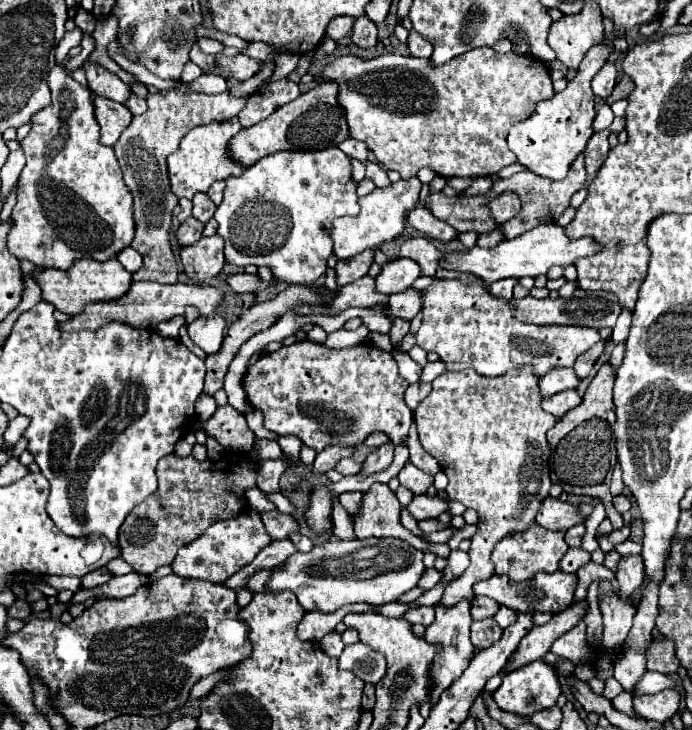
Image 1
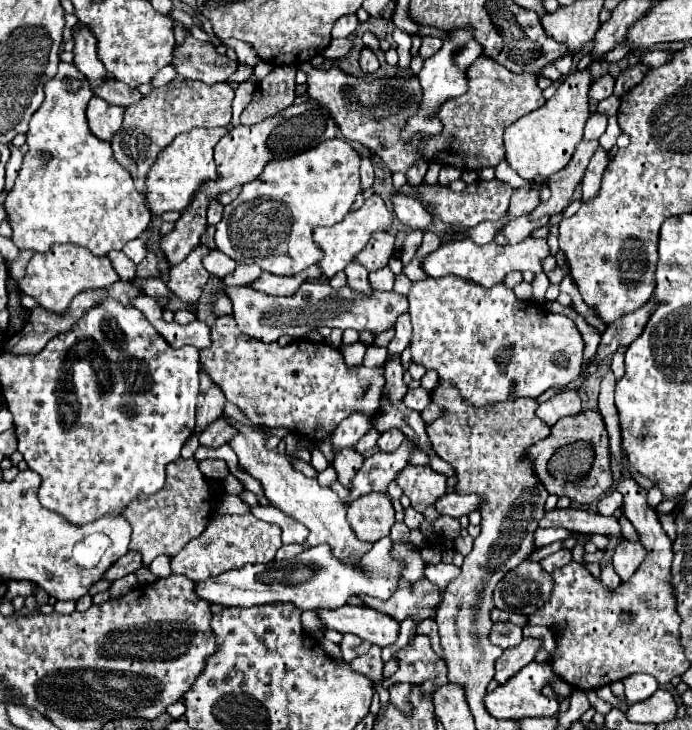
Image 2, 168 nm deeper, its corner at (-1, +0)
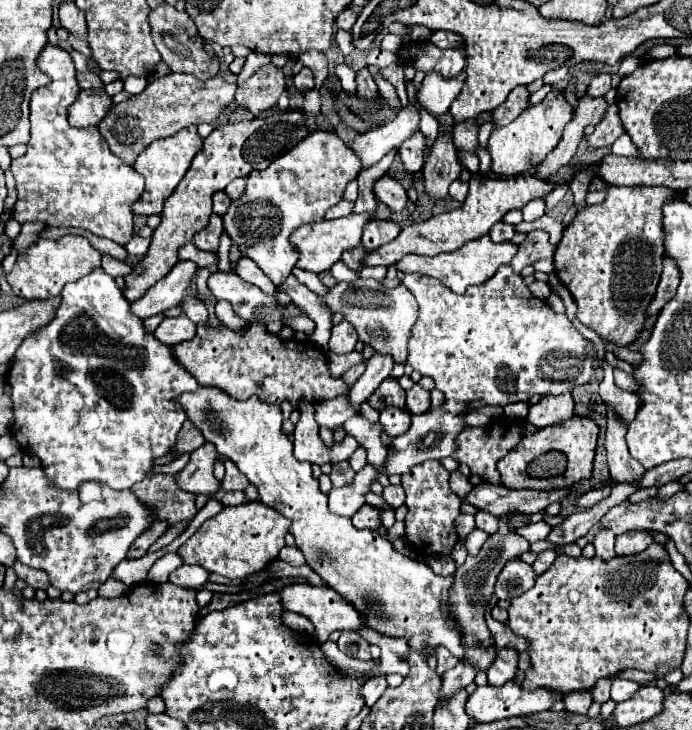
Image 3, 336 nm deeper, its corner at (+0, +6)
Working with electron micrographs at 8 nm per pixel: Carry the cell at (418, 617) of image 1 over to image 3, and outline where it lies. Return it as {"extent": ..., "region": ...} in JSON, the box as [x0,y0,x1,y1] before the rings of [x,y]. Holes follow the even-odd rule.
{"extent":[435,647,459,675],"region":[[[437,647],[435,653],[437,653],[437,675],[443,675],[447,669],[451,669],[459,663],[459,659],[455,655],[451,655],[445,647]]]}

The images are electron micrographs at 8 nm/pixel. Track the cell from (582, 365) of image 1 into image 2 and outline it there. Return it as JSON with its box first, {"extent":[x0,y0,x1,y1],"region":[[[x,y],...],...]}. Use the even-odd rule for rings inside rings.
{"extent":[594,297,654,361],"region":[[[654,297],[638,311],[628,313],[618,321],[614,321],[612,325],[608,325],[606,333],[602,335],[600,347],[594,355],[594,361],[606,359],[608,355],[616,353],[618,347],[628,347],[642,333],[642,327],[646,327],[646,319],[650,319],[650,311],[654,311]]]}

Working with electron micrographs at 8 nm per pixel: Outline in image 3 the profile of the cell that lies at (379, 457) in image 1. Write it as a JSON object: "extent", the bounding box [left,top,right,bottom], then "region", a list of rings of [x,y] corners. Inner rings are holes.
{"extent":[381,409,411,437],"region":[[[383,409],[381,411],[381,427],[383,433],[389,437],[397,437],[401,433],[405,433],[411,425],[411,413],[407,409]]]}

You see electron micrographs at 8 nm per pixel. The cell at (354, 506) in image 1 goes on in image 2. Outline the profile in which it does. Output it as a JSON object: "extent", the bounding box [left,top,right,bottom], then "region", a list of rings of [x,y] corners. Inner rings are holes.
{"extent":[332,447,364,487],"region":[[[346,447],[346,451],[338,451],[338,455],[332,461],[332,467],[336,469],[338,481],[344,487],[350,487],[352,477],[356,475],[358,467],[362,465],[362,461],[364,461],[364,457],[360,453],[356,453],[354,449],[350,449],[350,447]]]}

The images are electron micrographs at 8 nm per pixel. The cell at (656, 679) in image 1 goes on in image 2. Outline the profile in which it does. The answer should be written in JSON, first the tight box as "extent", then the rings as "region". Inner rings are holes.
{"extent":[624,673,658,703],"region":[[[636,673],[636,675],[630,675],[628,679],[624,679],[624,687],[628,693],[628,703],[638,703],[638,701],[648,699],[658,689],[658,683],[652,675]]]}

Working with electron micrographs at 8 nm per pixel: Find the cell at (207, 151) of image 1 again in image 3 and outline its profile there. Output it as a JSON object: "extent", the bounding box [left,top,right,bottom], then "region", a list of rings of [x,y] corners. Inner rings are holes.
{"extent":[133,125,203,215],"region":[[[189,125],[185,129],[181,129],[181,133],[175,133],[171,137],[165,139],[157,139],[149,145],[149,149],[145,149],[137,161],[135,161],[135,171],[139,175],[145,177],[145,191],[141,195],[141,201],[137,201],[137,205],[133,205],[133,213],[139,215],[153,215],[153,213],[161,213],[165,201],[169,199],[169,195],[173,193],[173,189],[179,185],[179,181],[185,177],[187,169],[191,167],[193,157],[203,149],[203,139],[197,133],[197,125]]]}

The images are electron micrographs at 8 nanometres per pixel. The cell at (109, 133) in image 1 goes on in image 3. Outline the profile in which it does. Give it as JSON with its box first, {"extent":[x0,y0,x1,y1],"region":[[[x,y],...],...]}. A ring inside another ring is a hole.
{"extent":[69,89,113,127],"region":[[[85,89],[79,93],[73,109],[69,111],[69,123],[73,127],[95,127],[111,107],[113,99],[105,93],[105,89]]]}

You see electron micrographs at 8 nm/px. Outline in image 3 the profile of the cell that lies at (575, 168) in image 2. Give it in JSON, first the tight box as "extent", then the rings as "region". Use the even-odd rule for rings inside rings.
{"extent":[585,103,625,147],"region":[[[613,103],[613,105],[609,105],[609,109],[605,111],[605,117],[601,119],[601,123],[595,127],[593,135],[589,135],[589,137],[585,137],[585,139],[587,139],[587,143],[589,143],[591,147],[611,147],[613,141],[615,141],[619,135],[623,135],[623,133],[625,133],[625,129],[623,129],[621,119],[619,119],[619,109],[617,109],[617,105]]]}

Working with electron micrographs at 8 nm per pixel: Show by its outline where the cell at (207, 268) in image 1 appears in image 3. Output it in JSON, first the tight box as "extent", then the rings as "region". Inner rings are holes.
{"extent":[133,261,199,319],"region":[[[179,261],[161,281],[157,281],[141,299],[133,305],[133,315],[147,319],[151,315],[163,313],[169,307],[175,307],[185,297],[191,281],[195,279],[199,265],[193,261]]]}

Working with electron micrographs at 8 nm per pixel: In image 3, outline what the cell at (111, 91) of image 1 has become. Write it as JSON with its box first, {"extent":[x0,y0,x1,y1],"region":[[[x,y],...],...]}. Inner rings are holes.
{"extent":[57,3,87,39],"region":[[[63,3],[59,7],[57,15],[59,15],[61,27],[65,27],[69,33],[73,33],[73,37],[87,39],[87,21],[85,21],[85,15],[81,13],[81,9],[75,7],[75,3]]]}

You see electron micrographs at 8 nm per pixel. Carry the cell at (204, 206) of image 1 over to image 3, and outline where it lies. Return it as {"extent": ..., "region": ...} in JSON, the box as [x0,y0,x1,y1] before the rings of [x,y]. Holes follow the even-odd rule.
{"extent":[213,191,231,215],"region":[[[225,191],[215,193],[215,195],[213,195],[213,213],[223,215],[223,213],[225,213],[225,209],[229,207],[229,201],[231,201],[231,199],[225,195]]]}

